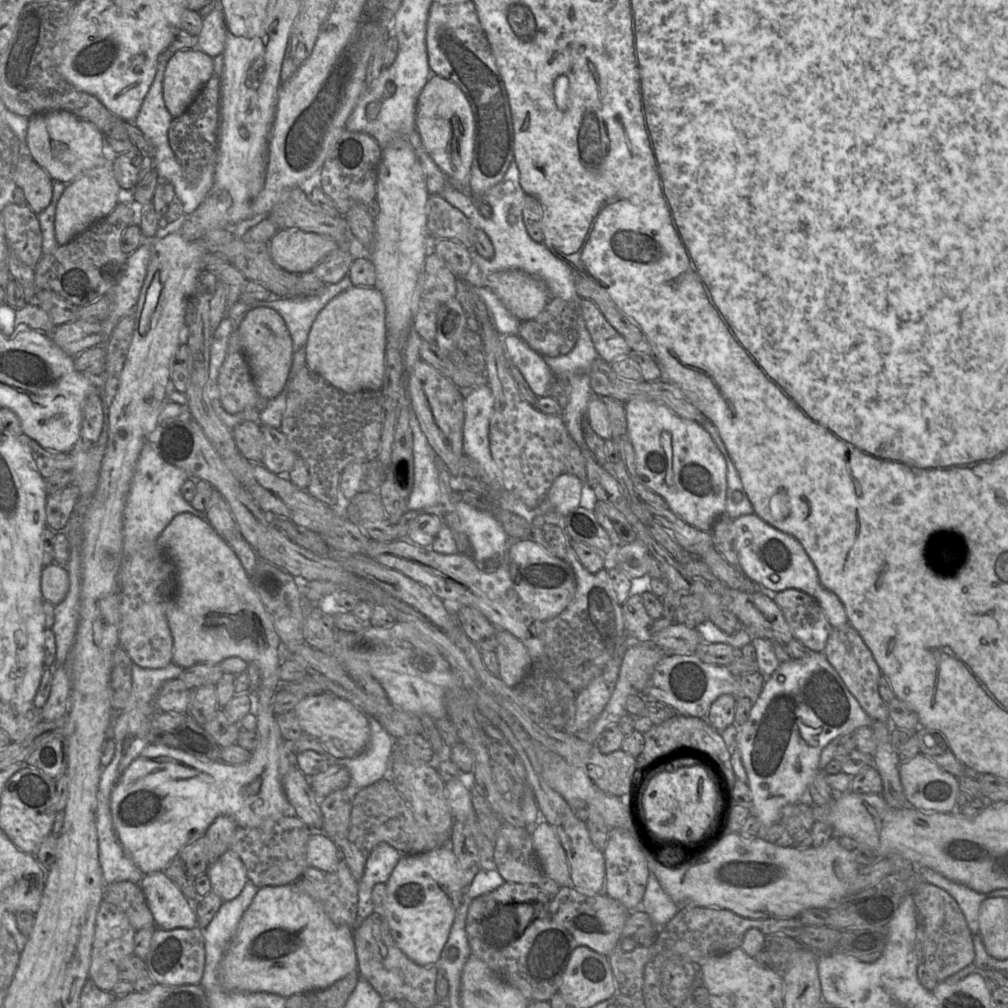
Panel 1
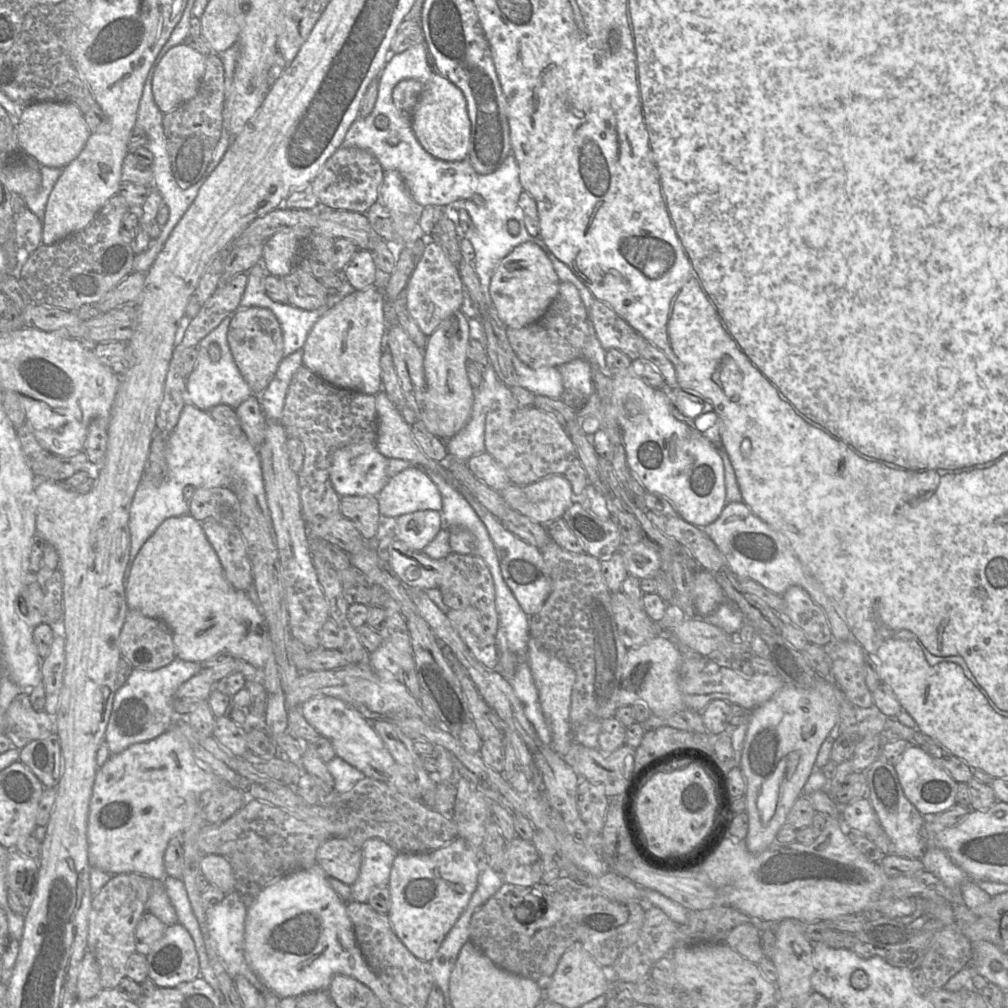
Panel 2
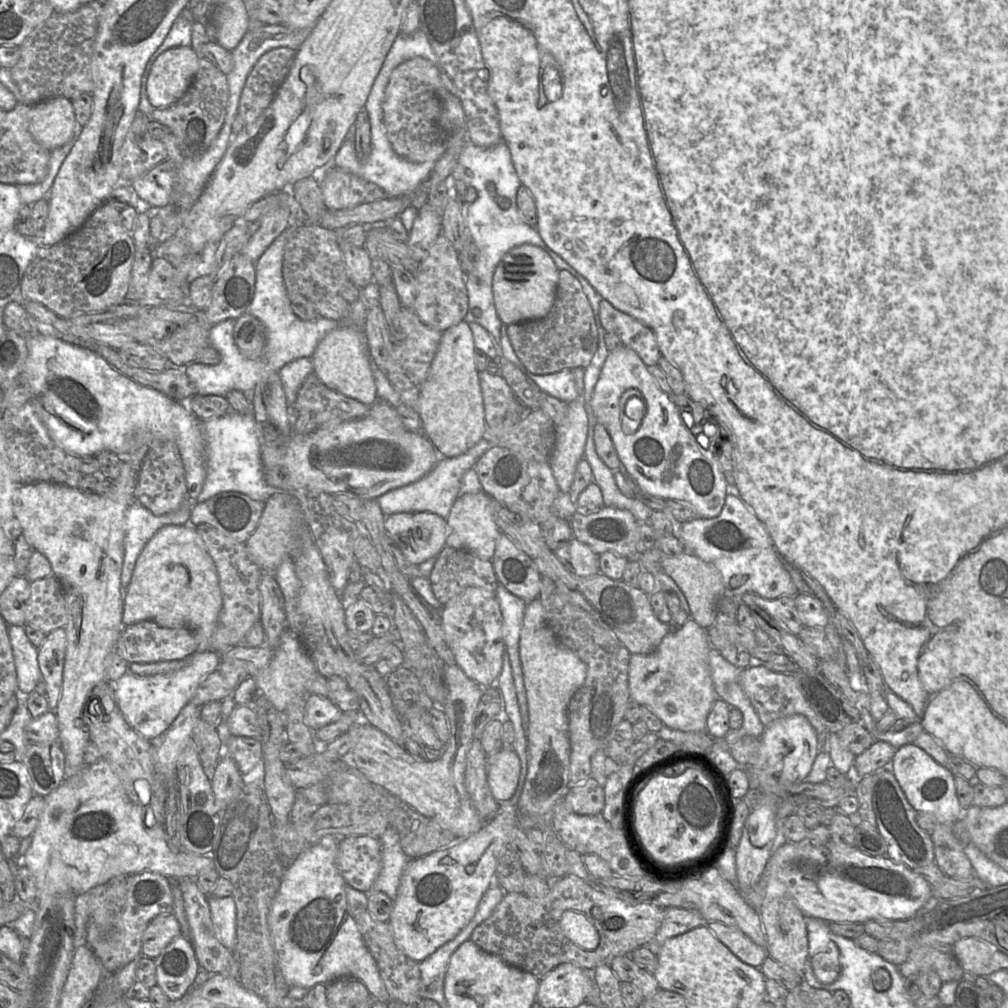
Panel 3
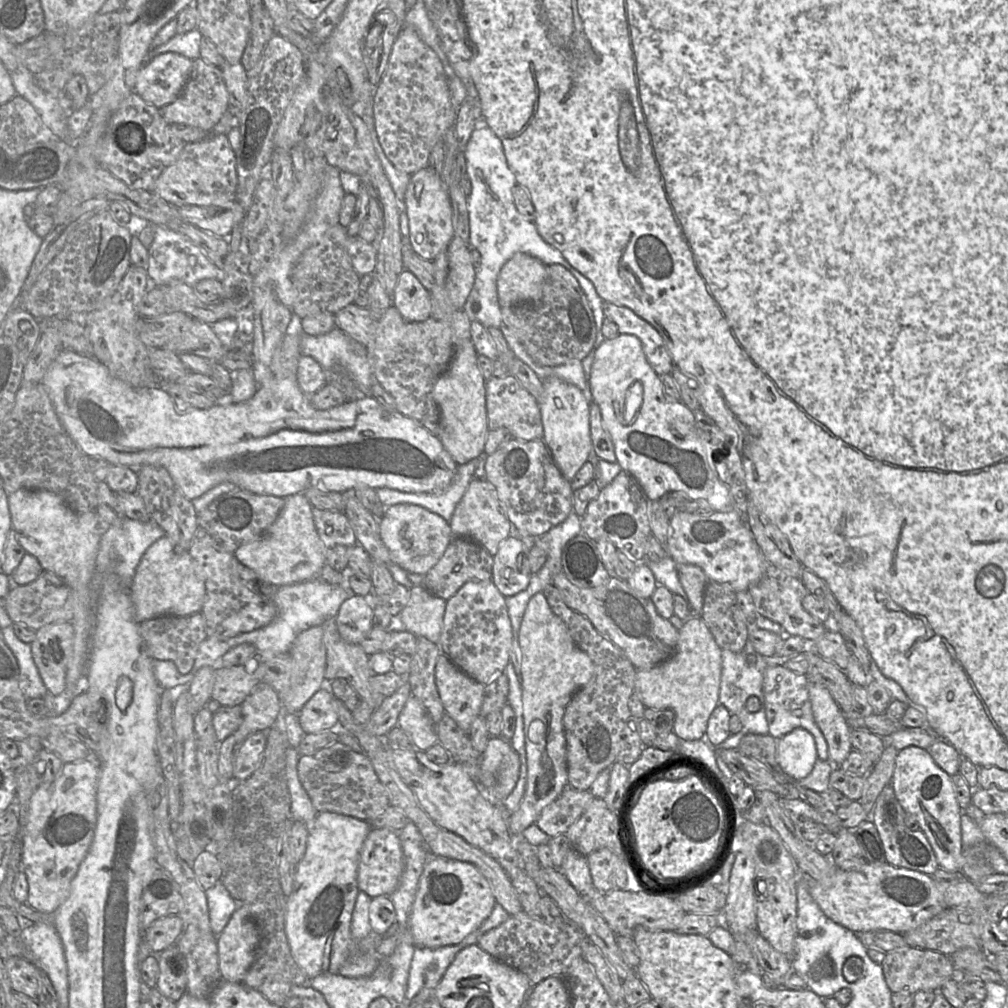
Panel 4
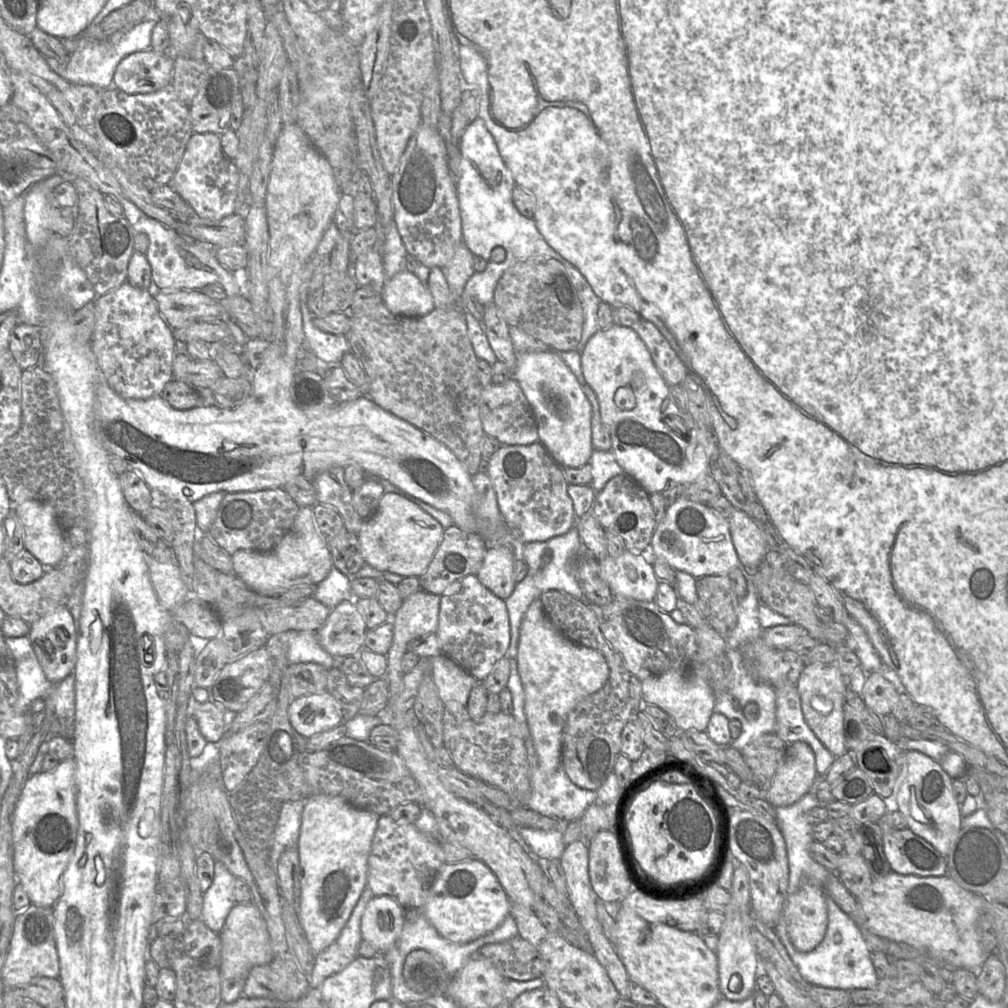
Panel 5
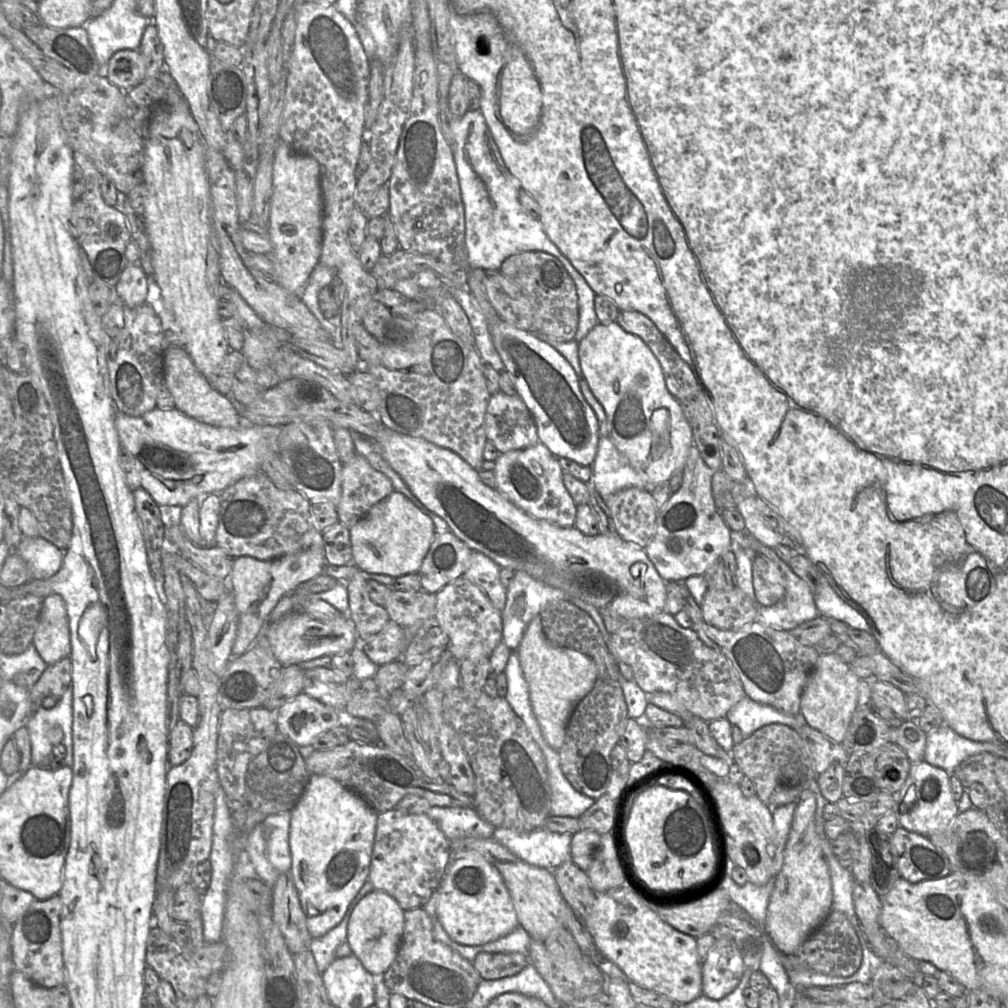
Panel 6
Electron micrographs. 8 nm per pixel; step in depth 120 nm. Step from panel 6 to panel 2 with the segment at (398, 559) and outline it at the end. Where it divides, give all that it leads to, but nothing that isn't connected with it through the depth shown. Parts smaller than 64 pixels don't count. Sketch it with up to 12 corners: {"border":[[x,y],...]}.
{"border":[[435,510],[401,515],[396,540],[423,551],[441,528]]}

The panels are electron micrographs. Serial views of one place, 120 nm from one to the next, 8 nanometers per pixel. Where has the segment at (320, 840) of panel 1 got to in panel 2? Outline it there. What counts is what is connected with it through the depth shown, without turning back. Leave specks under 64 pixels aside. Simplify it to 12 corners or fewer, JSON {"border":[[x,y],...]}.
{"border":[[331,837],[315,861],[327,876],[352,886],[362,849]]}

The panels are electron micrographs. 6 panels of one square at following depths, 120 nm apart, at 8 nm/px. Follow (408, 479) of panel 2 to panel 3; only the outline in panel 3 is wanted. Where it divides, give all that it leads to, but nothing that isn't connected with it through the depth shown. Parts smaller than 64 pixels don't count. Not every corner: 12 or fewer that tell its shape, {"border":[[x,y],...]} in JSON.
{"border":[[482,438],[440,457],[419,480],[375,500],[385,516],[431,512],[446,519],[463,475],[494,446]]}

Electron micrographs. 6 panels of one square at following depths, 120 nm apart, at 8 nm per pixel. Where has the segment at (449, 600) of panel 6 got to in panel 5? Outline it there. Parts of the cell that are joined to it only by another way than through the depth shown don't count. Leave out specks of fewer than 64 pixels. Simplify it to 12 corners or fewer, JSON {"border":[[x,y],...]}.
{"border":[[467,575],[441,596],[442,652],[483,682],[509,648],[505,600]]}

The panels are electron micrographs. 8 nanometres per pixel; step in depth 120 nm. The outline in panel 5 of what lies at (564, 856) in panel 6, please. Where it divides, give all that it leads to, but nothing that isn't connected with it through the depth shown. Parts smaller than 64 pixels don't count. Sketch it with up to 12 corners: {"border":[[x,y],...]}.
{"border":[[518,827],[538,860],[560,860],[567,845],[562,830]]}

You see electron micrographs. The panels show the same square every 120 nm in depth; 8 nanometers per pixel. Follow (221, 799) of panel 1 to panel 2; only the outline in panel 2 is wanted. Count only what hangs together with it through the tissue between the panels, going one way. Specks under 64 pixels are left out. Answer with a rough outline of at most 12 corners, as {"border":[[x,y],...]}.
{"border":[[172,726],[111,755],[90,866],[162,882],[164,852],[224,781]]}

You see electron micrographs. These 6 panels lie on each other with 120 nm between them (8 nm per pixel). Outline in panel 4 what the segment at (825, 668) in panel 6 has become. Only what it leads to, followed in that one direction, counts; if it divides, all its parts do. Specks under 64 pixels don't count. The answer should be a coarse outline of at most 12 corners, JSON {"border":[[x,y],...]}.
{"border":[[808,681],[815,722],[829,761],[853,749],[851,729],[826,688]]}

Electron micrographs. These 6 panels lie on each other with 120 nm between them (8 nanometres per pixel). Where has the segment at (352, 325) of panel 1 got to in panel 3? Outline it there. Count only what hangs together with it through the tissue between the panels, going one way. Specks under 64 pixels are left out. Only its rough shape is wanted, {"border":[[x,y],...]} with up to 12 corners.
{"border":[[362,328],[327,333],[313,373],[327,387],[371,406],[376,400]]}

